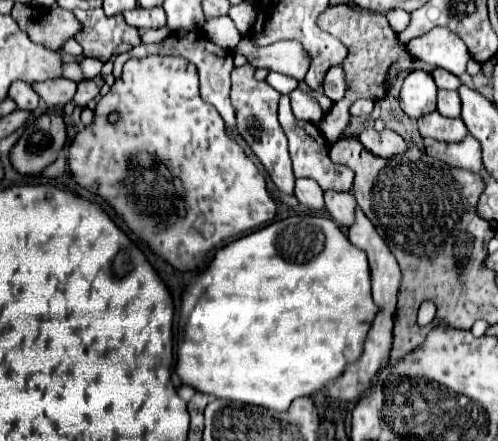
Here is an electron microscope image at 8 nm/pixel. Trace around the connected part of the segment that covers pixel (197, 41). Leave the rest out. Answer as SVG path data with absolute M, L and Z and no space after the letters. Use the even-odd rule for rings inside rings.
M176 30L172 32L166 40L158 42L158 44L140 44L136 46L132 52L120 54L114 62L114 78L118 78L122 74L122 66L126 60L130 60L130 56L136 58L144 58L144 56L152 56L152 54L162 54L162 56L182 56L188 62L192 62L198 68L198 76L200 76L200 92L202 92L202 100L210 102L218 114L222 116L222 120L226 122L228 128L234 130L236 126L236 116L234 116L234 108L230 104L230 72L232 72L232 54L228 50L222 50L220 46L216 46L214 42L210 42L204 34L198 32L186 32L186 30Z

